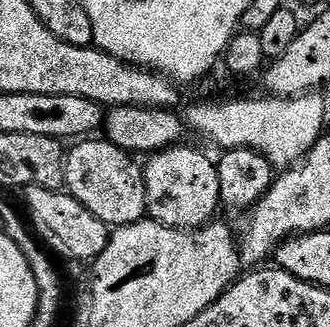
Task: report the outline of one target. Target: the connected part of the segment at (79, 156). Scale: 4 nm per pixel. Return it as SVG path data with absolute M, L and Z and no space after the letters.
M83 138L75 149L66 153L65 188L71 195L85 206L101 222L112 229L123 228L126 224L136 224L147 216L147 195L145 194L145 178L143 168L136 157L123 148L118 148L106 138Z

